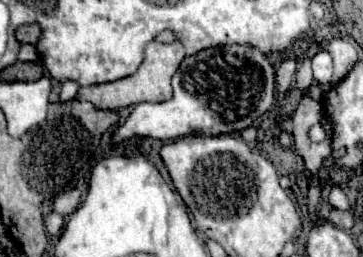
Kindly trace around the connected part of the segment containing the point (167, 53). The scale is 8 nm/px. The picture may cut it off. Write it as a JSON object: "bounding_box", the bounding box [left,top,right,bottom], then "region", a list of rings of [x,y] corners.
{"bounding_box":[76,41,186,111],"region":[[[150,41],[144,49],[144,61],[138,67],[138,71],[130,77],[112,81],[112,83],[102,83],[102,85],[90,85],[90,87],[80,87],[76,99],[80,101],[88,101],[92,103],[96,109],[102,111],[118,111],[136,103],[160,103],[160,101],[168,101],[172,97],[172,87],[170,87],[170,79],[172,75],[178,71],[182,59],[186,57],[184,47],[174,41],[174,43],[158,43],[158,41]]]}

